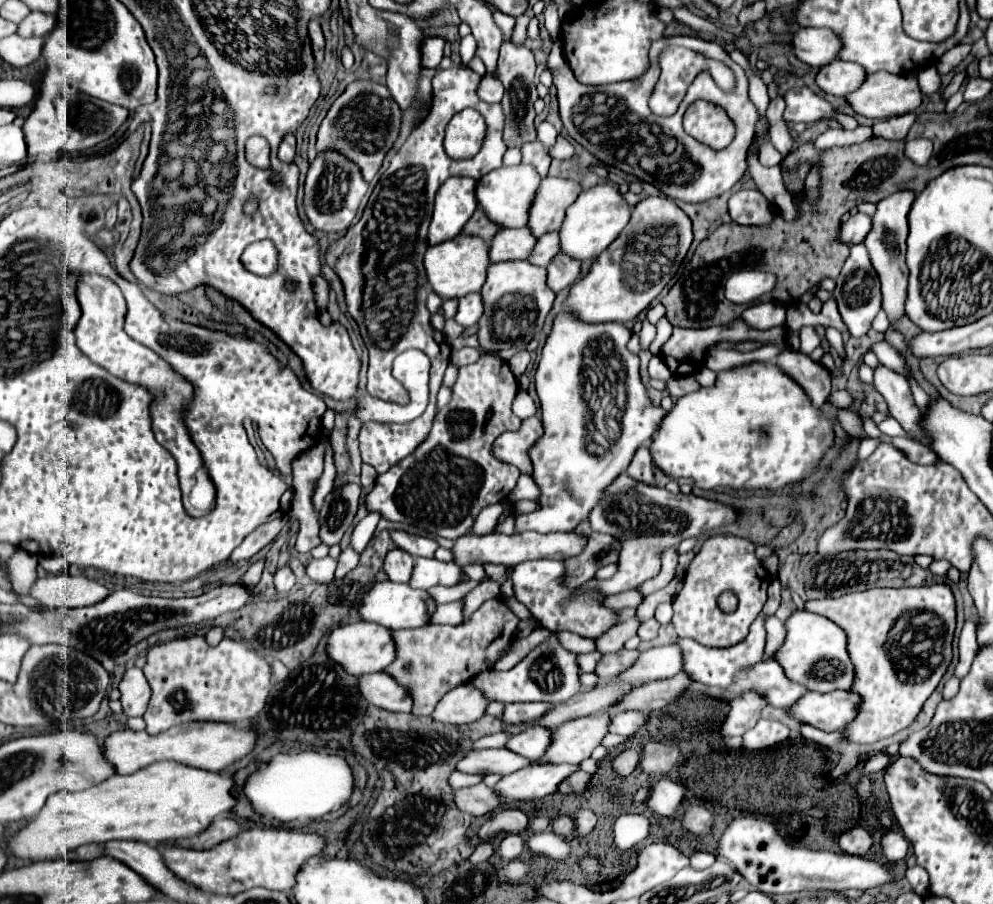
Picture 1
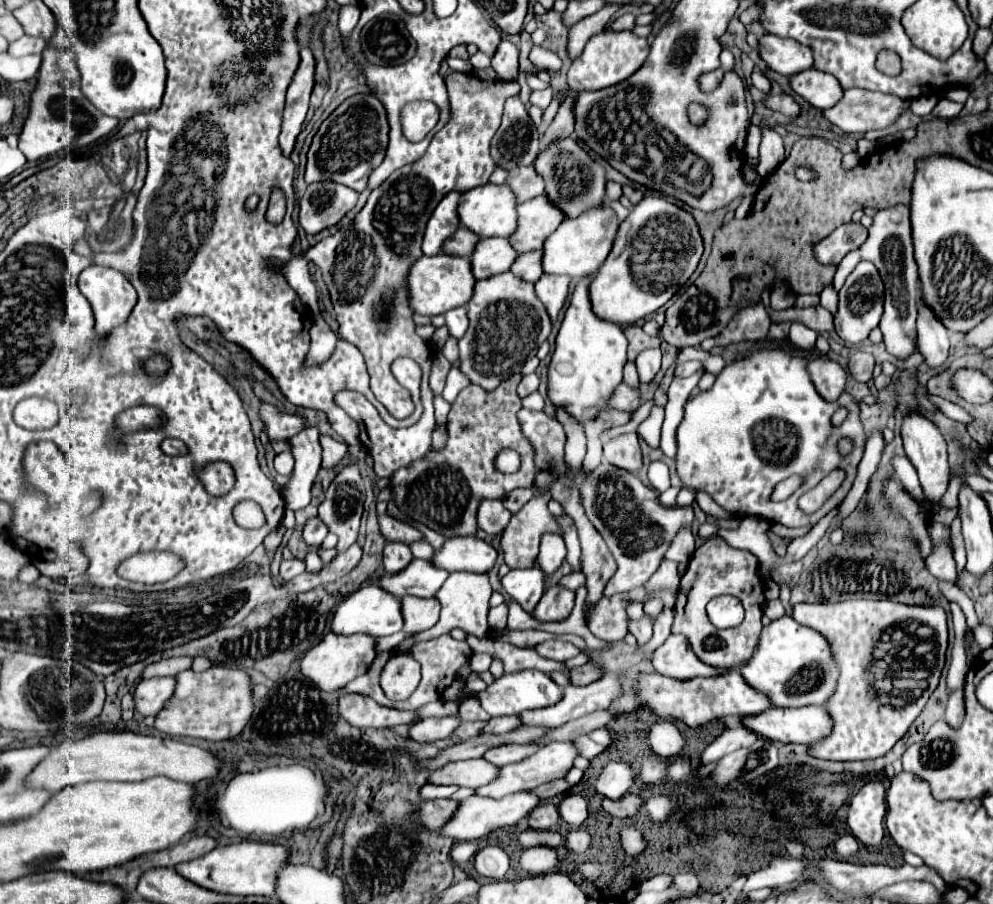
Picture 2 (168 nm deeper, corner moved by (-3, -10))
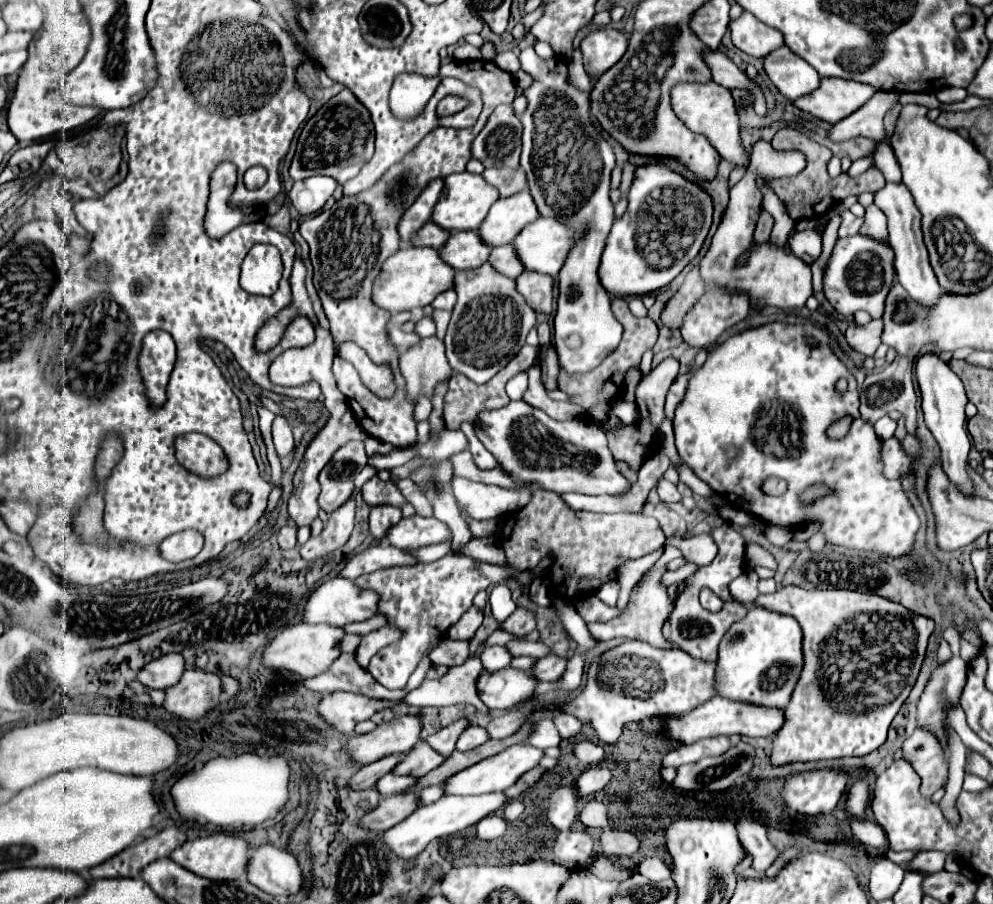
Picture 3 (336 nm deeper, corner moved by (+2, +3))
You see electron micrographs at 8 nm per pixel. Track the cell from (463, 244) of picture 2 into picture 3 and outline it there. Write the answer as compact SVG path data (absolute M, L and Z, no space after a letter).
M426 221L418 231L416 237L412 237L412 241L408 241L408 245L412 247L432 247L432 249L442 249L442 245L448 239L448 231L440 229L438 225L434 225L434 221Z

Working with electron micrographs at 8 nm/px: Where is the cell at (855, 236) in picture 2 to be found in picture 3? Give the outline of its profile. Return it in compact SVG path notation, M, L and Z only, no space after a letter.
M804 229L804 231L796 231L788 237L786 241L788 249L800 257L804 263L814 263L820 255L820 249L822 249L822 237L818 235L818 231L814 229Z

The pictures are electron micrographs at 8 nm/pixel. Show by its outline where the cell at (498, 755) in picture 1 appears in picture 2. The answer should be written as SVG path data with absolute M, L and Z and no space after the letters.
M485 758L459 760L459 762L449 762L443 768L435 770L429 776L429 782L481 788L481 786L493 782L493 778L497 778L497 774L499 774L499 768L491 766L491 762L485 762Z

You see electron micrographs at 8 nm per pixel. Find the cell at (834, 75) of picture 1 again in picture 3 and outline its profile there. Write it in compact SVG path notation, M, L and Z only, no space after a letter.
M786 45L764 57L764 71L786 99L808 95L820 85L820 75L816 69L812 69L804 59L796 57L796 53L792 53Z

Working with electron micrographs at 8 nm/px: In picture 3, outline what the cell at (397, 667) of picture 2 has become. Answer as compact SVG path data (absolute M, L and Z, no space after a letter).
M446 555L434 563L416 563L408 567L388 567L378 569L356 579L360 589L372 589L378 593L378 615L386 617L386 623L398 627L402 637L386 647L382 647L370 661L372 677L386 689L402 689L408 677L414 673L420 657L428 653L434 633L444 635L472 605L472 599L478 591L488 589L490 585L510 579L514 569L498 567L492 563L476 561L464 555Z

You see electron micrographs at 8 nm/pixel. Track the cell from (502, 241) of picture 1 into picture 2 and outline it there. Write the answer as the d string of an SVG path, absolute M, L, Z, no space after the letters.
M483 238L471 254L471 266L477 280L511 270L515 260L517 252L509 246L507 238Z

